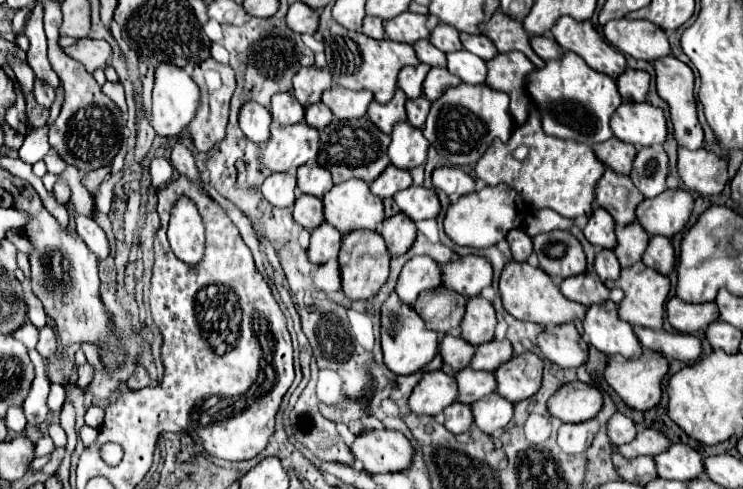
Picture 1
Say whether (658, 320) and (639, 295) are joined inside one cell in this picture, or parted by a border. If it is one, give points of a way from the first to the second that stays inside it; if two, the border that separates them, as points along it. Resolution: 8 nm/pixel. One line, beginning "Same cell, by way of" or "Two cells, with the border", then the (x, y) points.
Same cell, by way of (655, 309)

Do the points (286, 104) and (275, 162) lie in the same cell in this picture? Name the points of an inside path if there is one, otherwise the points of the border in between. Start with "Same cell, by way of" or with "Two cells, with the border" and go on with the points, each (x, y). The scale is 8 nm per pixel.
Two cells, with the border (274, 123), (283, 126), (290, 126), (304, 121)

